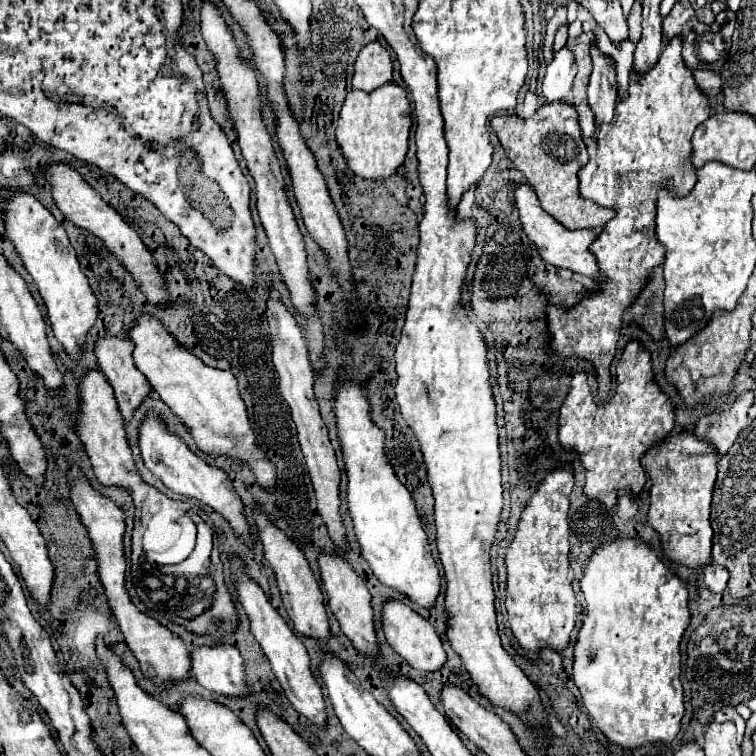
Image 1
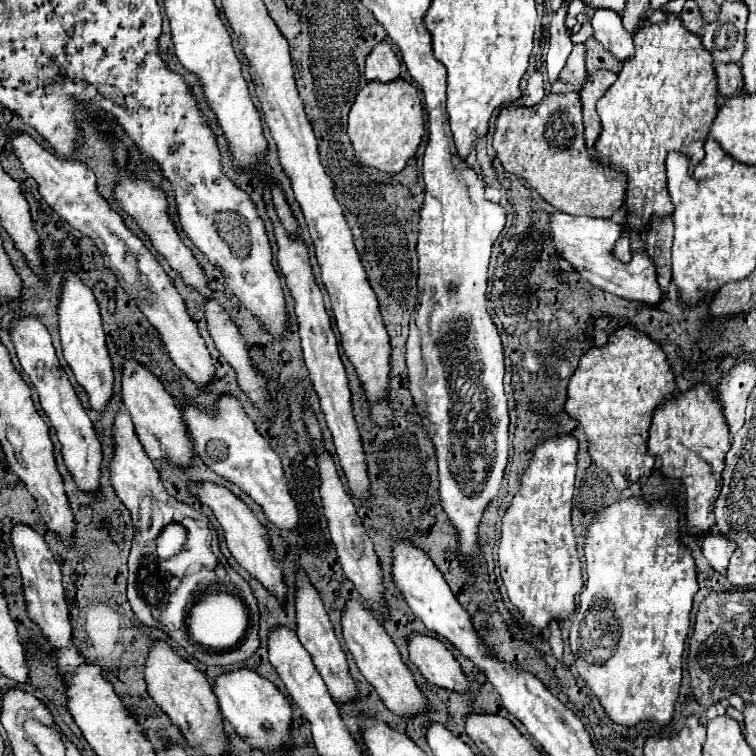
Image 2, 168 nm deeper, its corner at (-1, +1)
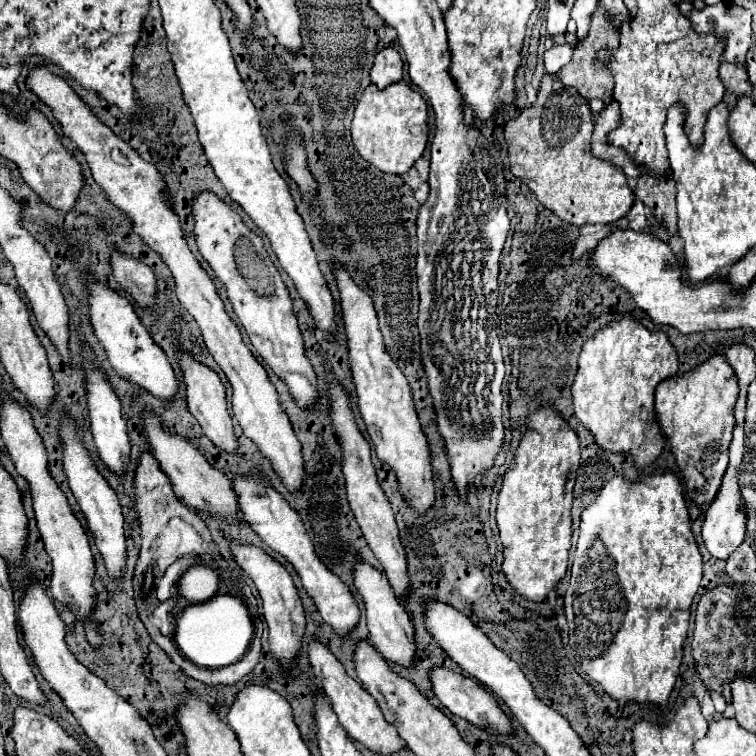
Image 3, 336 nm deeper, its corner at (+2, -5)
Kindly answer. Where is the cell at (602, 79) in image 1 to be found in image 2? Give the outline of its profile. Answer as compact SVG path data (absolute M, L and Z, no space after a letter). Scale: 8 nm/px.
M597 10L593 14L591 24L593 24L593 38L599 44L603 44L619 62L625 62L627 58L631 58L631 54L633 54L633 36L623 30L623 24L621 24L619 14L611 14L611 10Z

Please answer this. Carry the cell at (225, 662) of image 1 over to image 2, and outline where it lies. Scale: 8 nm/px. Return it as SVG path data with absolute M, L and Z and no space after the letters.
M249 668L223 672L213 682L213 694L217 696L223 718L255 748L261 748L263 752L273 752L289 742L287 730L291 724L291 706L287 698L277 690L277 686L267 678Z

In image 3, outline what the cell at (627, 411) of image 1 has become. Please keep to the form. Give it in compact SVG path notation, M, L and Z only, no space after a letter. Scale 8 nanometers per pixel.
M626 314L620 322L612 322L600 328L584 346L578 360L578 372L572 384L572 400L576 418L594 434L596 442L610 452L630 452L634 456L636 466L642 470L650 466L664 448L664 434L660 432L660 424L656 426L654 412L654 388L658 382L674 376L678 372L678 354L664 332L650 332L640 322L636 322L630 314Z

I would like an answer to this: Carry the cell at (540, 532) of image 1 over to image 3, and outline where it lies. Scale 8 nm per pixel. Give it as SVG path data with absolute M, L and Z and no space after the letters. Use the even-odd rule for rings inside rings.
M540 406L538 410L530 412L526 430L514 452L514 460L504 474L502 488L498 492L496 522L500 528L500 540L504 544L502 570L510 586L532 602L544 600L546 594L566 576L568 550L572 538L572 518L570 518L572 488L578 466L580 466L580 438L570 428L570 424L556 410L550 410L548 406ZM526 548L530 548L532 554L526 554Z

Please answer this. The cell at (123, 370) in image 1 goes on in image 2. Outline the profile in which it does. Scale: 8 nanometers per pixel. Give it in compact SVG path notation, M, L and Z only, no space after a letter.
M127 358L123 364L121 398L123 398L123 406L129 410L131 420L135 424L135 434L141 440L141 444L143 444L143 448L151 460L171 460L175 464L187 464L191 460L191 438L187 434L185 422L181 422L181 412L175 404L175 398L165 390L163 382L147 366L139 364L135 358Z

